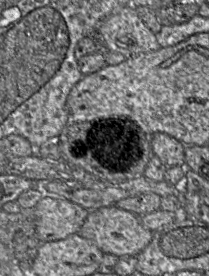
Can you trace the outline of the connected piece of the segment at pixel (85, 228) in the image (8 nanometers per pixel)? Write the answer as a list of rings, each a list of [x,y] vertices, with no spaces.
[[[116,206],[90,210],[78,234],[94,242],[105,254],[117,257],[137,256],[153,237],[153,232],[142,225],[140,216]]]

